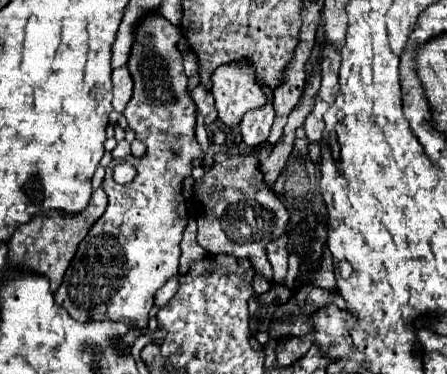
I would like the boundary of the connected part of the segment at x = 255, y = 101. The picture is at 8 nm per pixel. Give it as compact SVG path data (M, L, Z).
M248 60L218 66L212 72L212 96L218 118L226 126L236 126L248 110L266 104L266 96L256 82L254 66Z

